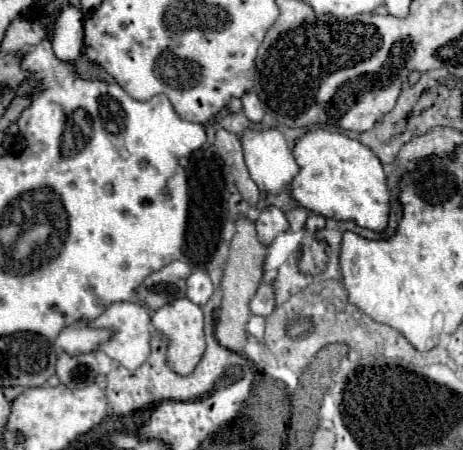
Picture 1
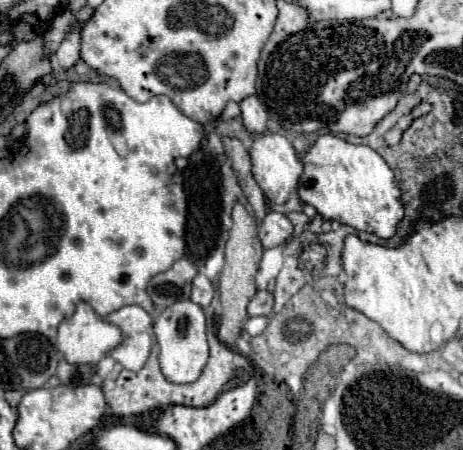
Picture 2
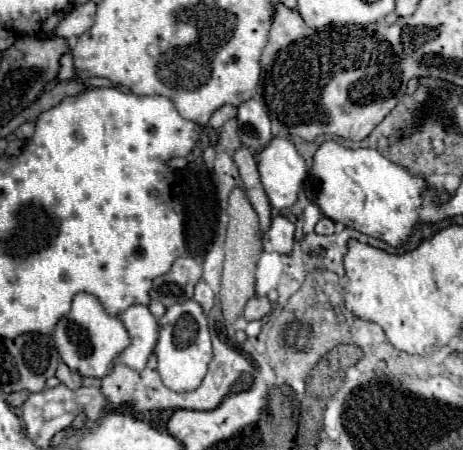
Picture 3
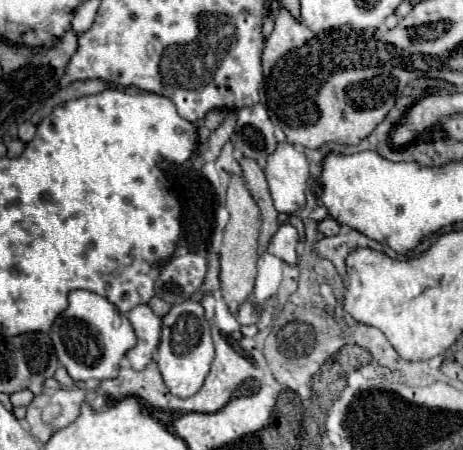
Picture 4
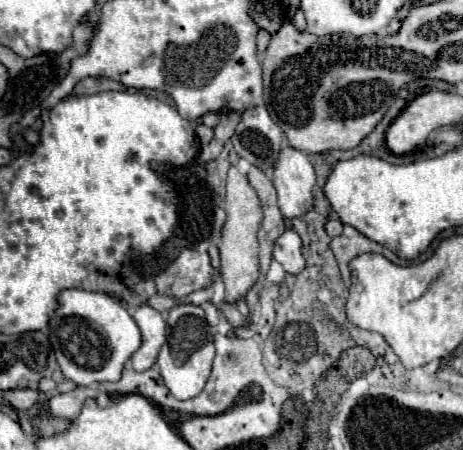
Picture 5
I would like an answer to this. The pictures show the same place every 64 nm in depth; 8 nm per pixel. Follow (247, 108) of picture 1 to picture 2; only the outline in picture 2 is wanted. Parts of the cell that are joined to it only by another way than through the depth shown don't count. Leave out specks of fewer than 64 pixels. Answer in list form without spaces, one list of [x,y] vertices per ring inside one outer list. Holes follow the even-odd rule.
[[[252,95],[244,98],[240,102],[242,108],[242,120],[244,126],[252,132],[252,136],[258,136],[266,130],[266,120],[268,120],[268,110],[259,96]]]

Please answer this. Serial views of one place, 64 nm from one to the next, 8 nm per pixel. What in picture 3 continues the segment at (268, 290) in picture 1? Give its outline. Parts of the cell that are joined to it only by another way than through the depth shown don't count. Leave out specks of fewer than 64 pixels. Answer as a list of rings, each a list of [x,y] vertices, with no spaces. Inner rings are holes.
[[[254,296],[248,300],[248,304],[244,308],[244,318],[246,320],[264,318],[270,314],[270,310],[272,310],[272,302],[266,296]]]

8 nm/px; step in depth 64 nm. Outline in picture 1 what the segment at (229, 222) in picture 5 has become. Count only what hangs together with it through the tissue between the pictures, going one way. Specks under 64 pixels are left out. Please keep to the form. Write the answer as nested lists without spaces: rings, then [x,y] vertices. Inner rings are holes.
[[[242,218],[236,222],[236,234],[232,238],[230,244],[230,254],[228,254],[228,262],[224,268],[224,276],[222,276],[222,306],[220,306],[220,316],[216,322],[216,338],[218,342],[234,352],[244,352],[244,346],[248,342],[248,332],[246,332],[246,324],[252,316],[250,312],[250,300],[254,298],[260,282],[262,282],[262,272],[264,272],[264,260],[268,254],[268,246],[262,244],[256,236],[256,228],[254,222]]]

